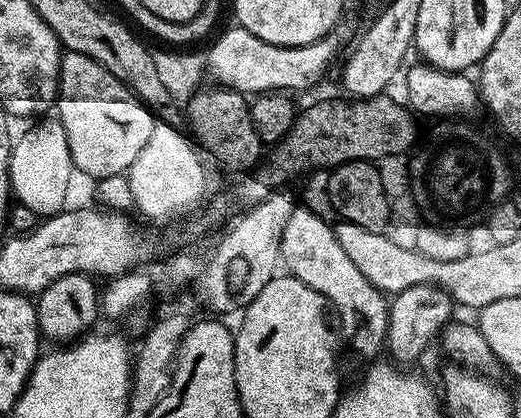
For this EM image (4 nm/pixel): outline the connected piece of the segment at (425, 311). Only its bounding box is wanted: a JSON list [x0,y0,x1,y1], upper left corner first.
[385,284,453,368]

